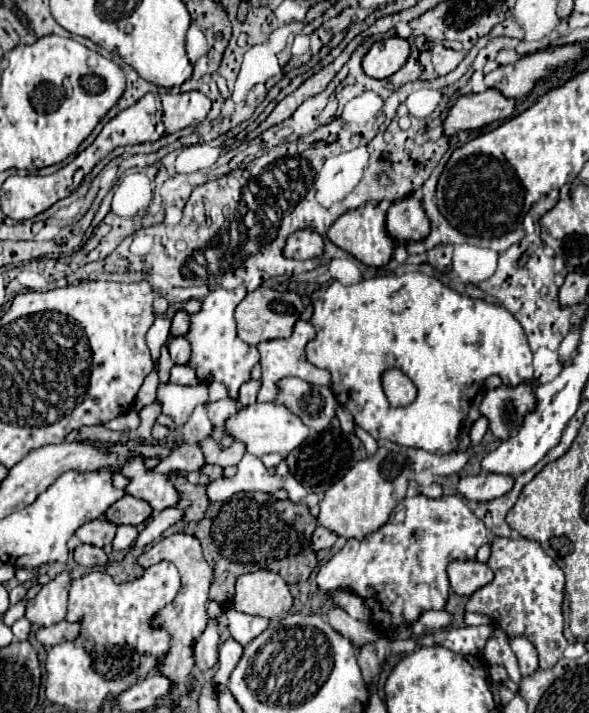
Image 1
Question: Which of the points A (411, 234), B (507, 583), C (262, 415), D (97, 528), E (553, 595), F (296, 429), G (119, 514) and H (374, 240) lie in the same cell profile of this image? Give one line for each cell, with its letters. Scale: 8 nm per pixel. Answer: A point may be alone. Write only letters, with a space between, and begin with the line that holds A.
A
B E
C F
D
G
H

